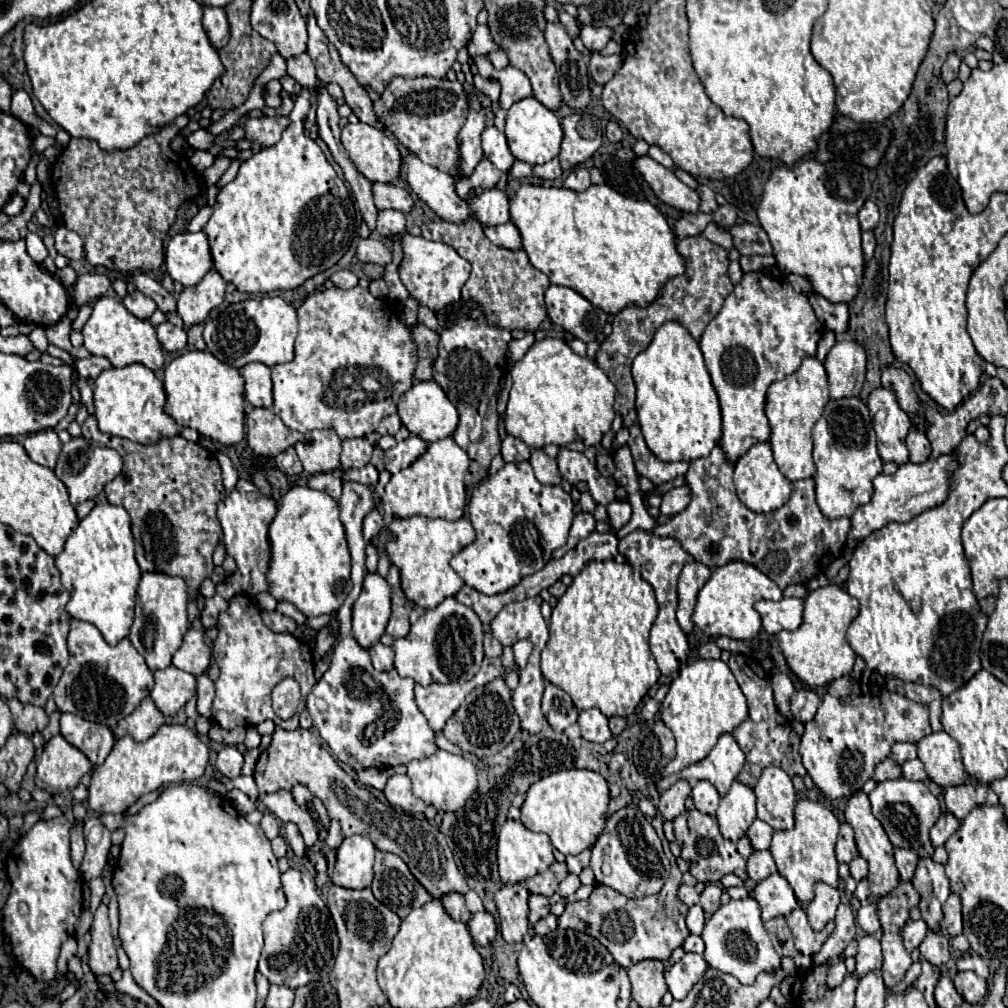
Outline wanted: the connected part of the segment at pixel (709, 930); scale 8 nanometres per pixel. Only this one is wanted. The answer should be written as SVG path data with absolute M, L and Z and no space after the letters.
M755 898L731 900L723 904L703 928L705 940L705 960L711 968L733 974L741 984L753 984L759 972L773 972L779 968L779 954L775 952L769 934L759 916L759 904Z

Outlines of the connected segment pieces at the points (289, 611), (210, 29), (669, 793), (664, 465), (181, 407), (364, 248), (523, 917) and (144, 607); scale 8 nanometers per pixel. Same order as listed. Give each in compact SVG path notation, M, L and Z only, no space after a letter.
M279 602L277 604L277 608L281 610L281 614L285 614L285 616L289 616L289 618L293 618L299 626L303 626L305 622L307 622L307 618L293 606L293 604L289 604L289 602Z
M203 6L203 10L205 10L205 16L203 16L205 32L207 32L211 44L219 50L229 42L227 14L223 8L213 8L213 6Z
M681 780L681 782L675 782L669 790L665 790L661 794L661 800L659 800L659 814L665 818L665 820L673 820L677 818L681 812L685 812L685 800L687 796L691 794L691 786L689 782Z
M633 424L629 428L629 432L631 432L631 438L627 444L631 448L635 468L641 476L649 478L653 484L663 484L663 482L671 482L677 476L687 472L687 468L689 468L687 462L661 462L661 460L657 460L645 444L643 434L639 430L639 424Z
M191 350L165 368L167 414L181 426L195 428L201 436L221 444L237 444L245 436L245 380L237 368L217 360L211 352Z
M367 238L367 240L359 240L357 258L361 262L375 262L375 264L387 266L391 262L391 250L387 250L387 246L381 240Z
M505 884L495 894L499 926L505 942L523 942L529 924L527 898L529 898L529 890L523 884Z
M145 572L137 586L137 604L135 604L135 620L131 626L129 640L137 648L137 652L145 658L151 670L167 668L175 650L181 646L183 636L189 628L187 620L187 584L179 576L165 576L163 572Z

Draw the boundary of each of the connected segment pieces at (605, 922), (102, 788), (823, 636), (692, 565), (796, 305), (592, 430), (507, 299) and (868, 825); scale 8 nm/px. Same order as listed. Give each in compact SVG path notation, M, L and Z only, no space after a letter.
M659 816L653 820L653 827L662 842L665 855L673 865L669 880L659 894L645 898L627 898L609 886L597 884L587 900L569 902L565 906L565 912L559 916L559 928L573 928L597 938L613 954L615 962L623 968L629 968L645 958L657 958L667 962L671 952L683 946L683 940L689 936L689 930L685 926L687 906L677 896L677 890L681 886L681 872L675 864L675 857L664 835L663 820Z
M163 724L145 742L135 742L131 736L123 736L115 742L105 762L91 772L87 802L97 814L121 814L137 798L157 790L159 786L197 780L205 772L207 760L207 746L199 740L195 730L189 730L183 724Z
M823 586L811 592L805 598L805 612L803 612L803 624L789 632L781 630L777 634L779 648L793 670L793 674L803 680L807 686L827 686L833 680L847 676L855 664L855 652L845 640L845 632L849 624L859 614L859 602L849 596L849 592L843 586Z
M689 562L681 576L679 576L679 608L677 608L677 622L685 634L693 630L691 614L697 602L697 592L705 586L705 580L709 580L711 570L701 562Z
M749 272L743 276L743 280L733 288L733 292L727 296L721 312L707 324L699 346L705 356L707 370L711 374L713 386L717 390L719 402L721 402L721 414L723 414L723 438L721 448L725 456L729 456L731 462L737 462L753 444L767 442L771 436L771 428L765 416L765 396L767 388L783 380L785 376L797 372L803 358L815 356L817 340L821 336L817 316L803 294L795 294L789 286L783 288L783 280L769 278L763 272Z
M543 338L541 342L535 342L527 354L513 364L511 368L511 394L507 402L507 434L521 438L529 448L537 450L545 444L557 444L567 446L569 442L583 440L585 446L595 446L601 442L603 434L609 432L611 422L615 418L613 410L613 398L615 398L615 384L607 378L607 374L597 368L597 364L589 358L577 356L563 340L557 338Z
M433 220L433 222L425 222L421 230L427 240L445 242L471 262L473 272L465 282L461 296L463 300L479 302L489 324L507 330L521 328L525 332L535 332L541 326L541 322L547 318L543 294L549 288L549 278L529 264L529 256L525 250L505 250L493 244L483 234L481 224L477 222L465 222L463 226L457 226L453 222Z
M859 792L859 794L853 794L853 796L847 800L845 820L853 826L858 852L867 860L867 864L869 864L869 876L867 876L867 880L869 880L871 892L873 892L877 898L887 896L889 892L893 892L893 888L897 888L897 884L899 884L901 880L899 880L899 872L897 872L895 860L893 860L893 844L889 842L885 830L881 828L881 822L871 814L871 804L869 804L867 794Z

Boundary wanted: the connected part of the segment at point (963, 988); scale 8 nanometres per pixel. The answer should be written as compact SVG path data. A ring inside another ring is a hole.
M969 970L957 972L957 976L953 978L953 984L961 994L961 998L971 1004L979 1004L987 994L987 982Z

